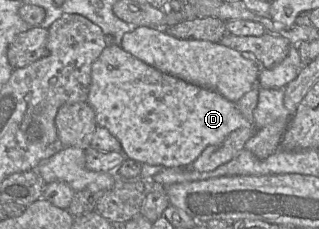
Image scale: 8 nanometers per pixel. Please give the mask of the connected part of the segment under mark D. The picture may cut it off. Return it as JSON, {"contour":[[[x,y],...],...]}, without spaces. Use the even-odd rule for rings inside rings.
{"contour":[[[117,45],[106,46],[92,64],[87,102],[95,112],[97,125],[107,128],[120,141],[126,158],[164,168],[190,167],[208,146],[219,144],[231,132],[250,125],[236,103],[218,92],[161,72]]]}

